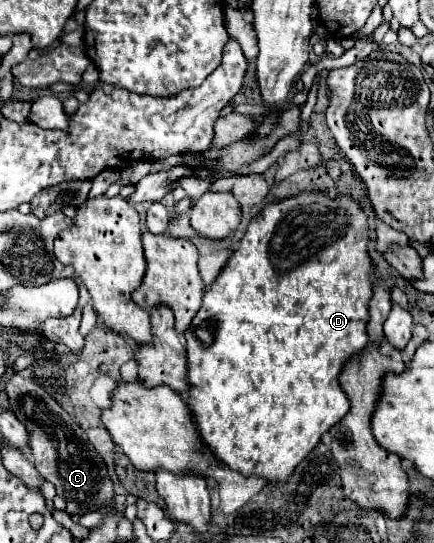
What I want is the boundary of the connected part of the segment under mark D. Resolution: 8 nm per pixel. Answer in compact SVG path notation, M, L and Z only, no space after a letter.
M300 193L292 199L268 203L258 217L248 225L246 235L242 237L238 249L228 259L226 267L206 291L204 301L190 327L186 329L186 357L188 357L188 397L186 405L194 415L194 425L198 429L200 439L214 457L224 463L228 469L242 473L244 477L256 475L270 483L284 485L290 479L290 473L304 461L304 457L314 451L320 443L322 433L326 433L332 425L336 425L346 413L350 403L342 389L338 389L338 369L342 369L342 361L350 357L350 353L358 353L362 345L368 345L366 323L368 323L368 301L372 297L372 271L374 265L368 257L368 233L366 233L366 213L350 199L336 197L330 199L326 193Z

